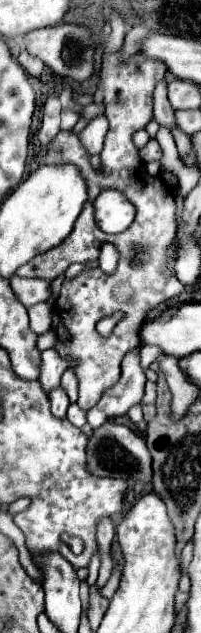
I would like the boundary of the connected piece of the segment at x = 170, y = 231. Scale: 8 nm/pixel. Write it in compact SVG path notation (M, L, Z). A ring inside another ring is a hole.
M112 53L104 59L102 63L102 71L100 71L100 81L98 81L98 87L104 91L104 103L106 103L106 115L108 115L108 121L110 121L110 129L108 129L108 135L106 135L106 141L104 141L104 151L102 151L102 167L100 171L96 173L92 167L90 167L90 161L88 161L88 153L82 149L80 141L77 139L77 134L72 131L61 130L58 133L58 137L52 141L48 153L44 155L42 163L44 165L54 165L54 163L74 163L80 167L82 175L86 177L88 181L88 203L86 207L82 209L82 215L78 217L78 223L74 225L74 231L58 245L58 247L52 247L50 251L42 253L42 255L36 255L30 263L18 267L16 275L18 277L44 277L44 279L52 279L52 277L58 277L58 275L64 275L64 271L72 265L72 263L88 263L88 261L94 261L98 259L98 253L102 247L102 243L112 243L118 251L120 251L120 263L118 263L118 269L114 275L106 275L104 271L100 269L90 269L90 271L84 271L80 273L78 277L74 277L72 281L64 281L62 285L62 291L60 291L60 297L56 301L56 307L54 311L60 315L60 319L64 321L66 329L72 333L72 339L68 343L56 343L54 349L68 361L80 361L78 367L74 367L76 375L78 375L78 381L80 381L80 397L78 397L78 405L80 409L88 411L90 407L94 407L102 393L106 389L110 389L118 379L120 379L120 361L122 357L136 347L136 343L140 343L140 337L138 337L138 331L140 331L140 325L144 323L146 319L146 313L150 309L154 309L156 305L160 303L166 303L168 299L172 297L178 297L182 291L184 291L184 285L176 279L174 275L174 259L172 259L172 245L174 245L174 237L176 237L176 201L174 201L174 195L170 195L170 189L168 185L160 179L160 177L150 177L138 157L138 149L136 145L132 143L132 135L140 129L144 129L148 125L148 121L152 119L152 91L156 87L156 83L160 79L164 79L164 73L166 73L166 65L162 61L156 61L156 59L146 59L146 55L142 53L136 53L132 55L126 63L120 61L120 55L118 53ZM102 189L118 189L126 195L126 199L136 207L136 219L132 221L132 225L124 231L124 233L118 233L118 235L108 235L104 233L102 229L98 229L96 221L94 221L94 199L98 197L98 193ZM114 311L122 311L124 313L124 319L118 321L118 325L112 329L112 333L108 337L102 337L98 335L96 331L96 323L104 317L110 317Z

